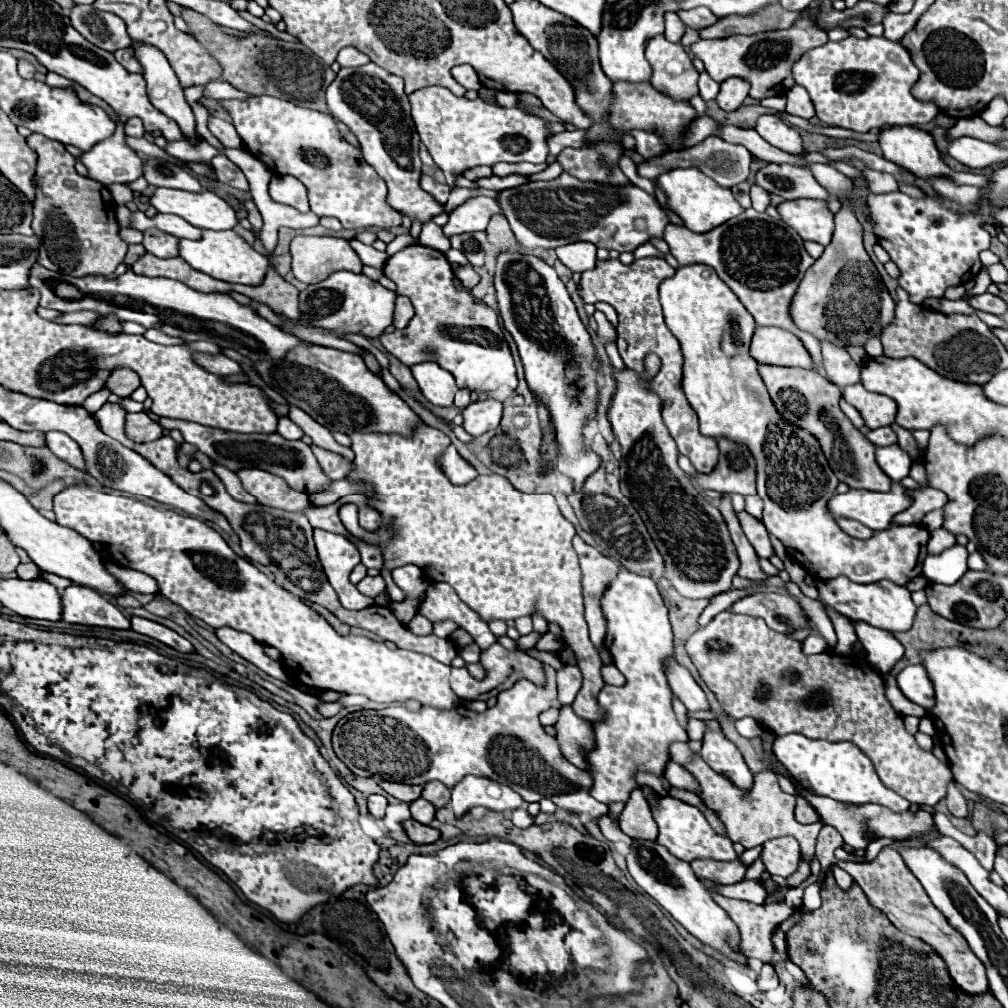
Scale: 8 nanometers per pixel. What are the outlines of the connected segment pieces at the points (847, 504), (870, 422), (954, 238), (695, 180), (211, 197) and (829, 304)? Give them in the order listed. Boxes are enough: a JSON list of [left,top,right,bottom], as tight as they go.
[[827,483,911,530],[843,384,897,430],[867,192,995,304],[657,168,743,232],[149,188,237,230],[791,202,895,346]]

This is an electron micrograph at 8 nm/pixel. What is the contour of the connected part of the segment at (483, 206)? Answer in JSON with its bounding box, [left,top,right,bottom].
[443,196,501,238]

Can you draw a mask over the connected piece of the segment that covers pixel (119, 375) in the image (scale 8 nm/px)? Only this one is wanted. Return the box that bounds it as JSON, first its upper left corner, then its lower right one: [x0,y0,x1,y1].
[107,368,141,396]

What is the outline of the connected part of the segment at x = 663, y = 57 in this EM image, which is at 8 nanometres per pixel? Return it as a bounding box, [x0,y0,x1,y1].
[645,36,699,102]

